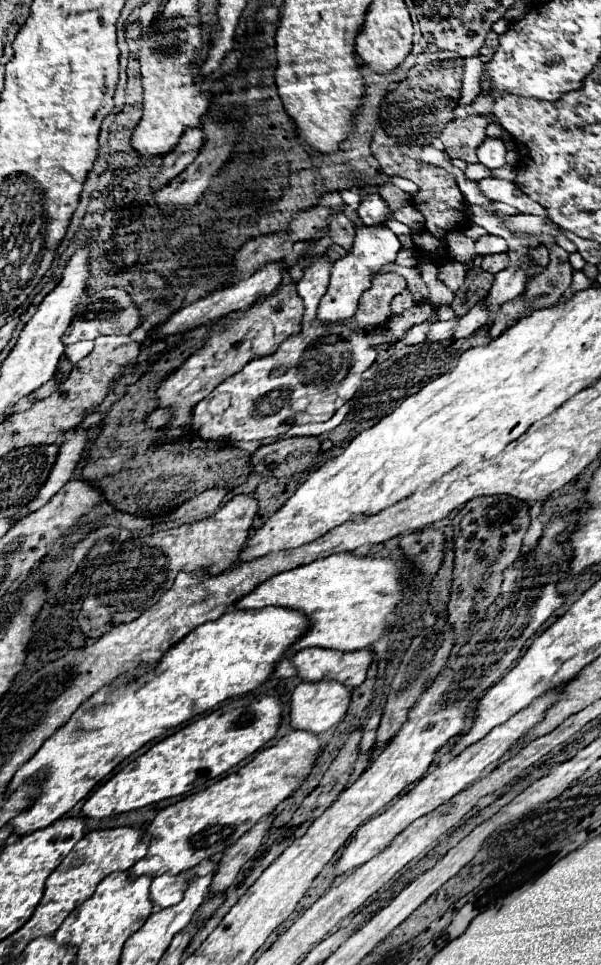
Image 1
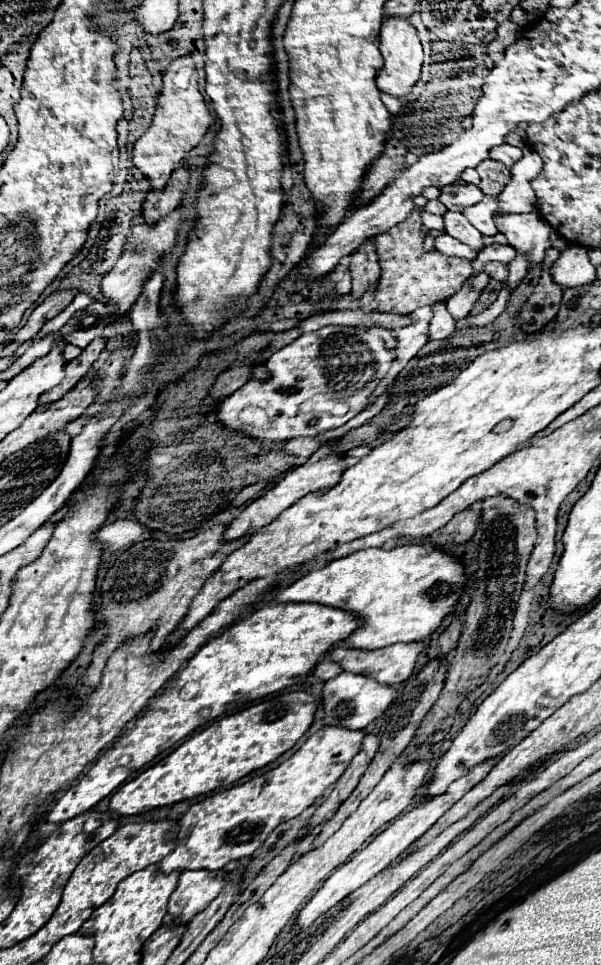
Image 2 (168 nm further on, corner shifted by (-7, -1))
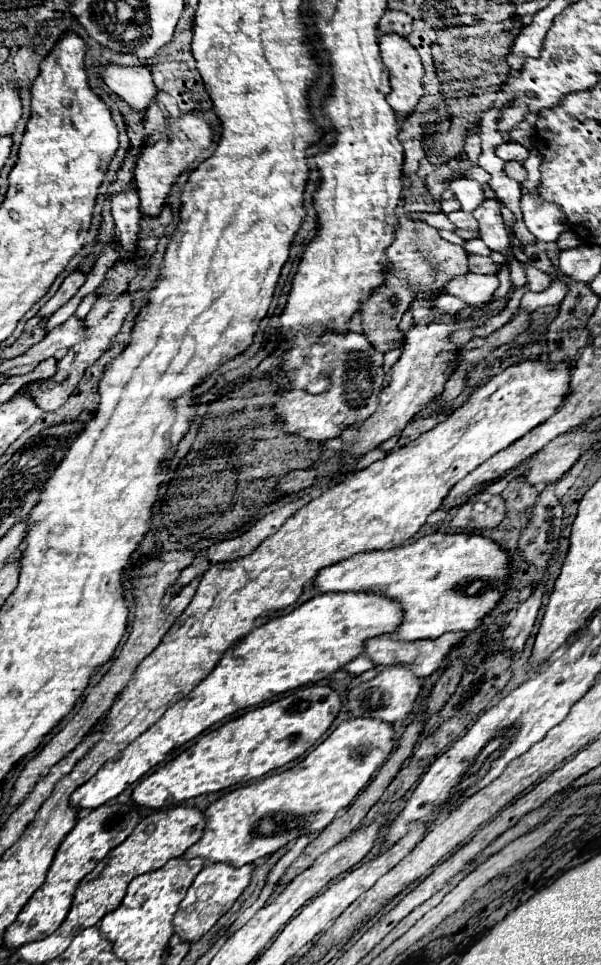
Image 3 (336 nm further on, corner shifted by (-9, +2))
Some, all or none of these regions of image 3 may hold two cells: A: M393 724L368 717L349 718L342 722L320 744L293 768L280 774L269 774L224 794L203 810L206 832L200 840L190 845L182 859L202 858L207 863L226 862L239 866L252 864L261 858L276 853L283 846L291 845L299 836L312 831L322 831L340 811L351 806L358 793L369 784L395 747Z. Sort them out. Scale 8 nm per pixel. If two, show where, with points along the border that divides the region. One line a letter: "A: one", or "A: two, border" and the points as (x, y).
A: one

